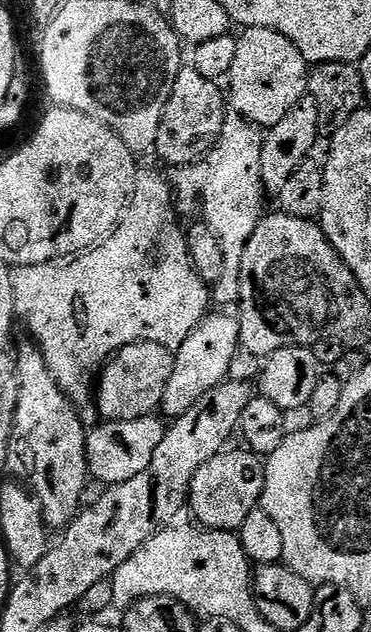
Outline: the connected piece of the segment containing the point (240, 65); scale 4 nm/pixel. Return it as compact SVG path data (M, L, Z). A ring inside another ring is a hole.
M250 26L241 34L244 35L236 38L237 55L230 73L230 106L252 125L267 128L278 124L278 120L282 120L282 116L286 116L286 112L307 95L310 63L298 48L294 48L294 44L290 44L290 40L286 40L286 36L270 28Z

